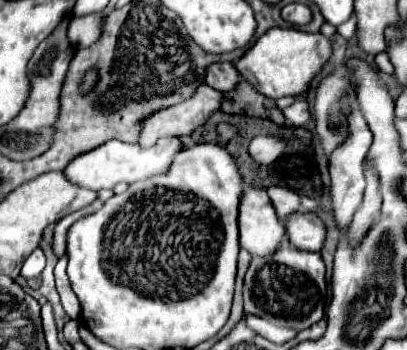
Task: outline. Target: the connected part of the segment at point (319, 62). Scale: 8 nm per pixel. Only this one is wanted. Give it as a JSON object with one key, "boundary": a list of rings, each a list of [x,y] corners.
{"boundary":[[[270,28],[244,56],[236,68],[242,78],[254,84],[268,98],[306,96],[314,76],[322,72],[332,56],[332,42],[322,34],[308,34],[296,28]]]}

